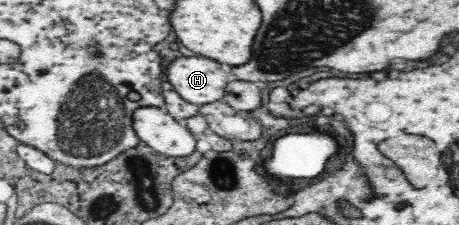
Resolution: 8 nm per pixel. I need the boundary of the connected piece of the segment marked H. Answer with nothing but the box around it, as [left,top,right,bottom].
[164,56,232,106]

